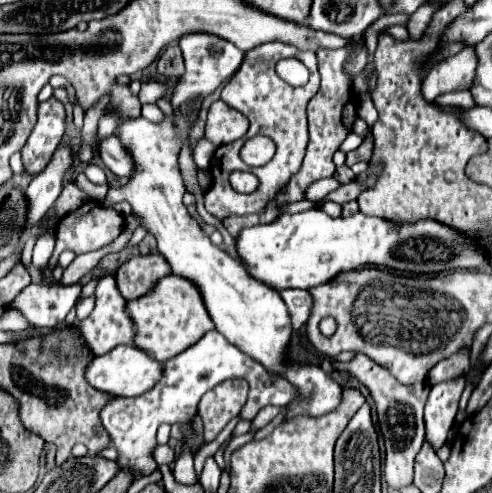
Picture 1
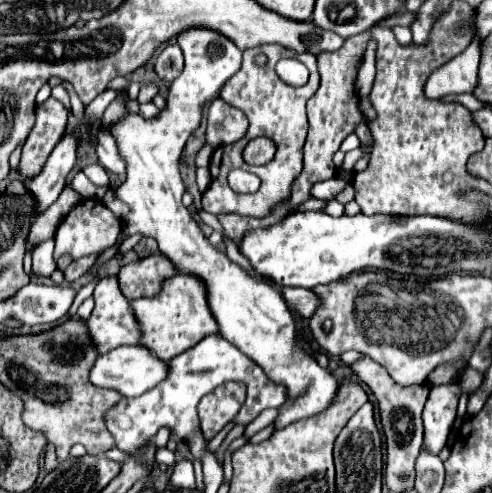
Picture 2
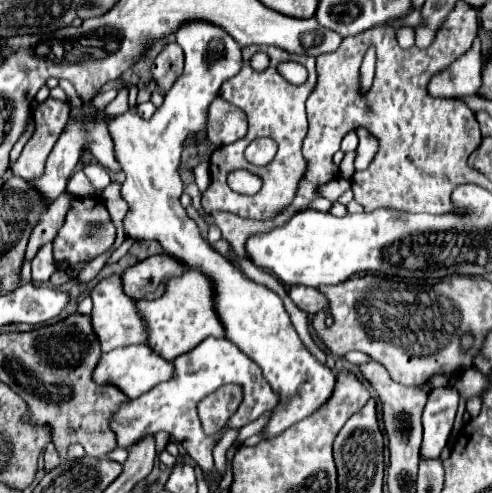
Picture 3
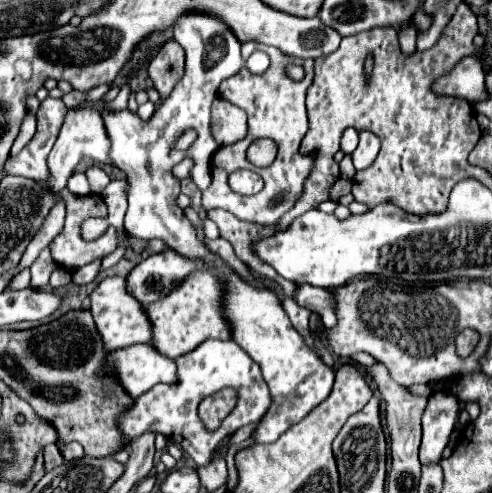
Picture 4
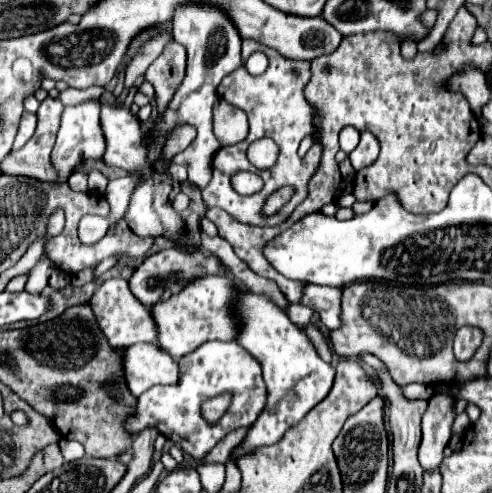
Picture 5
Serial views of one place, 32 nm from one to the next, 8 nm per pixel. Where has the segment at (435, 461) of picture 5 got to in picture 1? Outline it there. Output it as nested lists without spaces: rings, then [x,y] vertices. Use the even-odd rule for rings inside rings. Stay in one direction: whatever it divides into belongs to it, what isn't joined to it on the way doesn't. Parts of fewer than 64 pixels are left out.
[[[458,376],[454,380],[440,382],[430,388],[424,420],[426,420],[426,438],[436,450],[446,442],[448,430],[454,424],[464,384],[466,384],[464,376]]]

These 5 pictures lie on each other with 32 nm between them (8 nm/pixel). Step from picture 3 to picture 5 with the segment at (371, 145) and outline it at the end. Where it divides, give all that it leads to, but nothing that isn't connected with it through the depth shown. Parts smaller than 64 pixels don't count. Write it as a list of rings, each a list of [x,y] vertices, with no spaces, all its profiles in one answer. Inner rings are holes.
[[[362,132],[360,144],[356,146],[354,152],[350,152],[350,160],[352,160],[354,170],[362,170],[362,168],[370,166],[378,158],[378,150],[380,150],[380,144],[376,142],[376,138],[372,138],[370,132]]]

